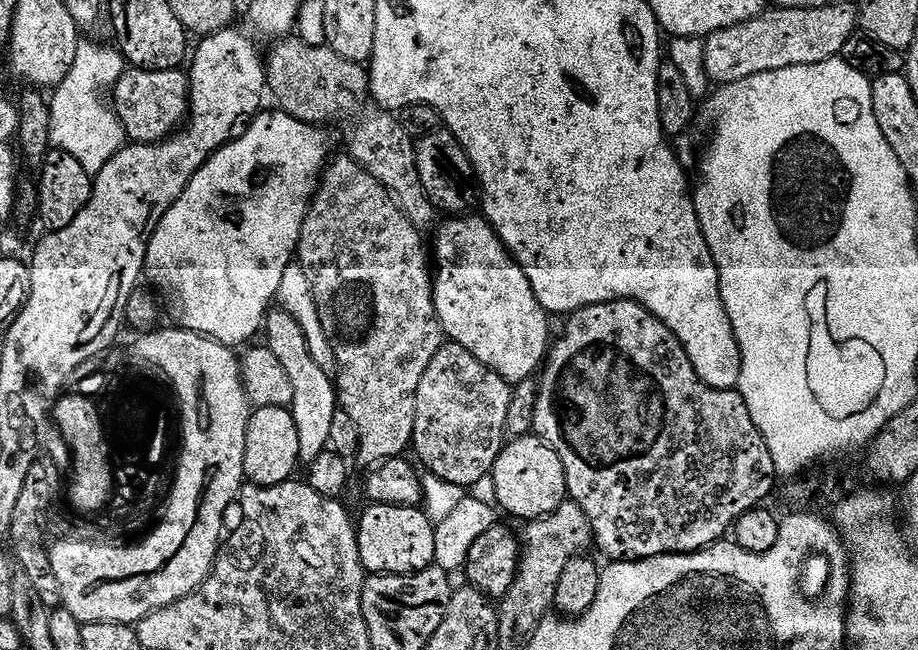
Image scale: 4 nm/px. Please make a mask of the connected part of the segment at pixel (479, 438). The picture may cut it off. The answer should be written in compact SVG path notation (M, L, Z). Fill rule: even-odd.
M445 346L434 354L416 392L414 420L419 431L415 433L414 444L415 447L424 448L425 458L444 479L442 481L449 485L476 486L480 479L491 476L494 462L498 462L498 454L506 443L504 431L508 428L508 415L512 412L512 392L513 385L492 369L484 367L467 348Z

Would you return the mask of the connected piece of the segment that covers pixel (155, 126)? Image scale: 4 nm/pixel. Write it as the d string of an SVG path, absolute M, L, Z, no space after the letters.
M132 66L111 85L110 107L129 141L137 144L159 144L173 135L175 124L188 112L190 82L187 75L182 73L181 69L146 69Z

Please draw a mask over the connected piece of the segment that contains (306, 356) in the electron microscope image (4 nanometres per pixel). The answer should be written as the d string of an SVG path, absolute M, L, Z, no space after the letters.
M273 311L266 328L266 333L268 332L266 347L274 354L274 358L278 358L278 362L282 362L290 378L292 387L290 411L300 434L300 454L305 461L311 462L325 451L324 432L331 430L336 408L338 412L337 386L333 377L331 375L328 377L327 370L312 357L306 334L295 320L297 319L291 313Z

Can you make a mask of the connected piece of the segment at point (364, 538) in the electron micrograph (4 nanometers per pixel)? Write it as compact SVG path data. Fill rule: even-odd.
M367 505L361 516L358 516L356 537L360 560L364 563L365 573L380 572L381 577L409 576L428 568L435 558L436 525L424 510L410 505Z

